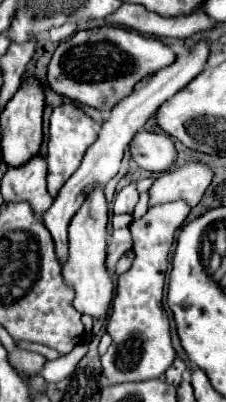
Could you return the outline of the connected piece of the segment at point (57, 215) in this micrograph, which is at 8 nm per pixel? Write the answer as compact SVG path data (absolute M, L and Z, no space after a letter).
M199 42L197 46L191 48L189 56L177 56L177 60L171 66L167 66L167 68L151 74L143 82L139 82L135 86L135 90L111 110L111 116L107 118L107 122L99 130L97 142L87 150L81 166L61 186L53 206L43 216L43 224L45 224L45 228L53 236L55 252L57 252L57 258L59 258L61 264L63 264L63 260L67 260L67 226L69 226L71 218L75 216L75 212L79 210L79 206L83 204L87 192L91 192L91 188L95 188L95 186L105 186L119 172L119 164L121 164L123 152L129 146L129 142L133 140L135 132L143 130L145 122L159 110L159 106L163 102L167 102L173 94L177 94L181 88L185 88L205 68L207 58L209 58L209 46L205 42Z

